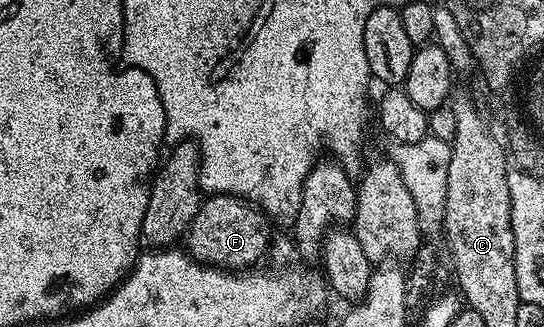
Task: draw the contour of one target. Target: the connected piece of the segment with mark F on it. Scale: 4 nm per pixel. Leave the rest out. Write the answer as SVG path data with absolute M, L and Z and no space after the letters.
M209 195L194 214L194 222L186 237L186 251L200 264L225 270L248 270L268 252L272 228L267 216L239 196Z

